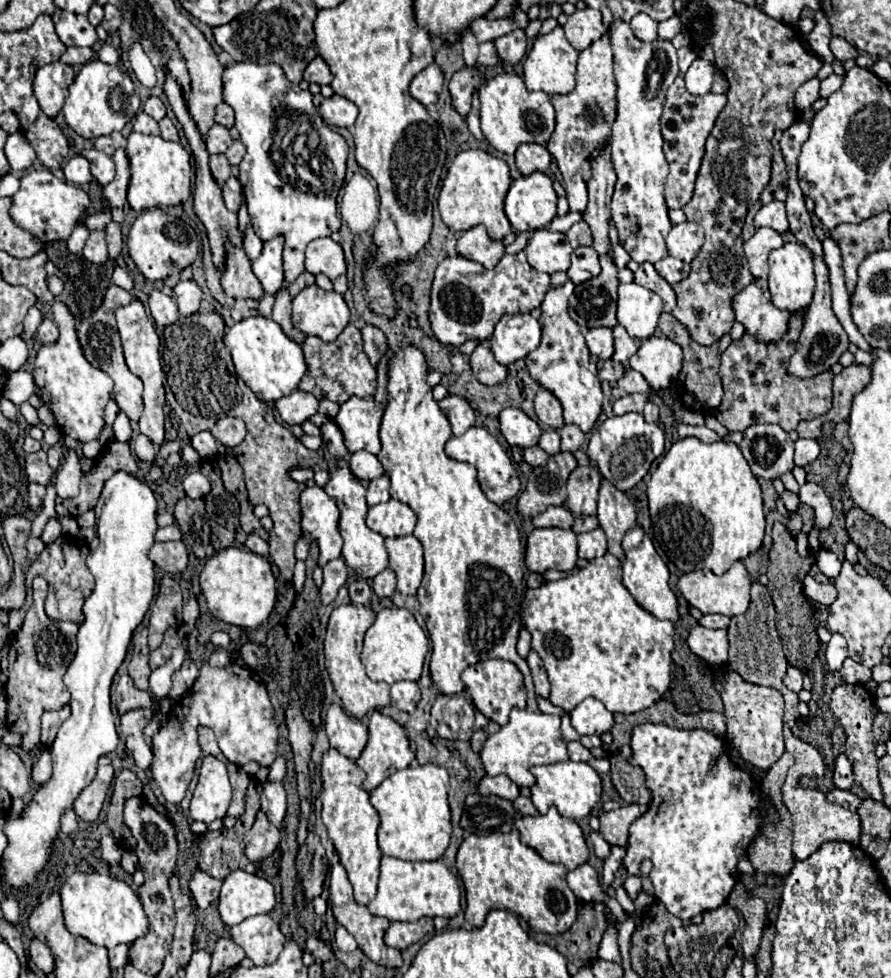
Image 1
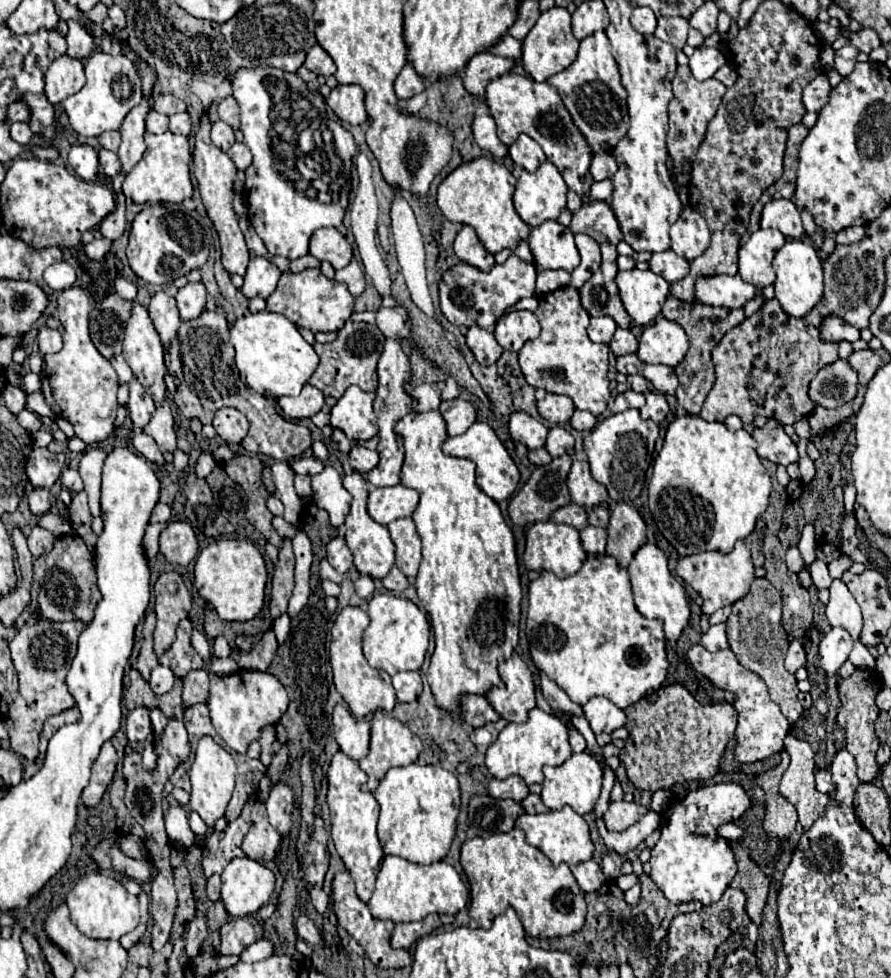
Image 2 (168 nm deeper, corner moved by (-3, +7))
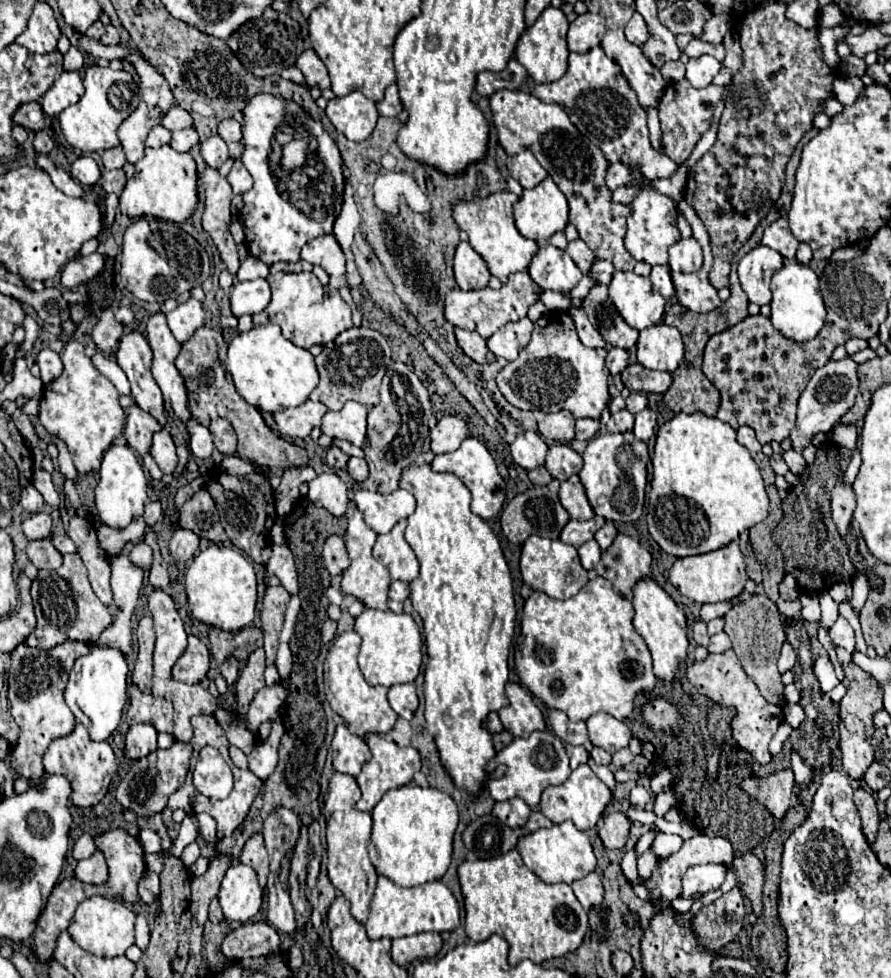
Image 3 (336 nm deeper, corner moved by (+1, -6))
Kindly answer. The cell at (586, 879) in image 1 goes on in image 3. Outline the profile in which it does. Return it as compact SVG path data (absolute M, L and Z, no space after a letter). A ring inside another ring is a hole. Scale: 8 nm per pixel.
M589 873L587 877L573 881L571 887L585 911L589 911L593 905L601 903L601 899L603 899L603 885L601 885L601 879L597 873Z

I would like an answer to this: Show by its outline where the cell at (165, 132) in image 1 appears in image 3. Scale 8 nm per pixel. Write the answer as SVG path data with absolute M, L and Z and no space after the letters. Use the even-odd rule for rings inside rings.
M189 127L189 129L173 131L173 135L171 135L171 143L169 143L169 145L171 145L175 151L185 153L185 151L189 151L197 141L199 141L197 131L195 131L193 127Z

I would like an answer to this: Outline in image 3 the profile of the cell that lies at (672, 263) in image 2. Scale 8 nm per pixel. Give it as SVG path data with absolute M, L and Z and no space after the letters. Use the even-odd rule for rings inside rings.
M655 265L649 279L651 279L655 291L659 291L665 299L675 295L675 285L671 281L671 271L669 271L667 265Z

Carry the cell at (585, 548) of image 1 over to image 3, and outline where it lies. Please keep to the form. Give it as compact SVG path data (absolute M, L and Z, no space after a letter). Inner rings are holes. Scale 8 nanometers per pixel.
M595 539L583 543L579 547L579 557L581 557L581 563L583 563L585 569L593 569L599 563L599 559L601 559L601 547L599 547L599 543Z

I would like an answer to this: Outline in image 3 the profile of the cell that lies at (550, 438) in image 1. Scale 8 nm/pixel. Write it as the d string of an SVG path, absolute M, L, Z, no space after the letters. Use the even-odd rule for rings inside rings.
M557 443L553 447L549 447L547 453L547 461L545 461L545 469L559 481L569 479L571 475L579 473L581 467L581 455L575 453L569 445L565 443Z

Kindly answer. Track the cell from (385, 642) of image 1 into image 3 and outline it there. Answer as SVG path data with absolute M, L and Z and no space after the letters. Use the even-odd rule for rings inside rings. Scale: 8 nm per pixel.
M365 609L355 619L355 631L361 635L361 653L359 653L359 669L365 675L369 685L391 687L397 683L415 681L421 667L421 633L417 623L407 613L393 613L381 609Z

